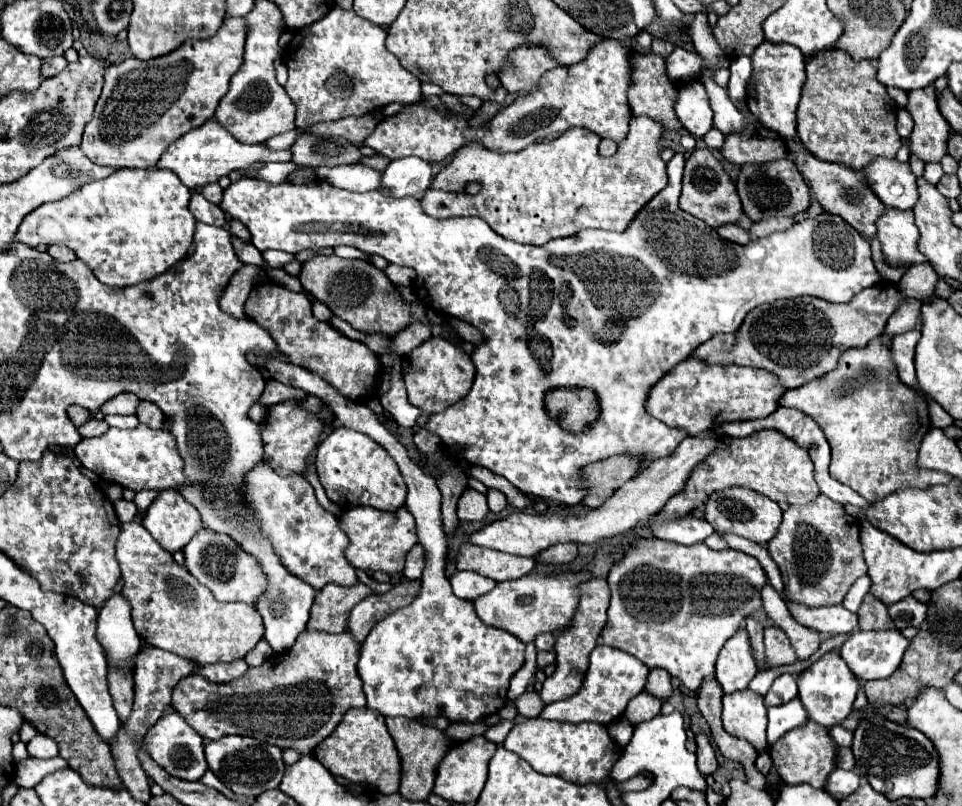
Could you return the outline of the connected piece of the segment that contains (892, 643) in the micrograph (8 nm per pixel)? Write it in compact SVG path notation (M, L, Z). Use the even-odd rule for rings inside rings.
M897 628L877 630L875 634L859 630L841 646L841 658L855 676L879 680L889 678L899 668L907 646L909 640Z

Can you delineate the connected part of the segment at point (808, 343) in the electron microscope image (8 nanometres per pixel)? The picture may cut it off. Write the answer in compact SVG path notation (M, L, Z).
M913 264L897 284L881 280L875 286L859 292L847 304L833 304L813 296L761 304L745 316L745 322L737 332L717 334L717 338L701 344L693 356L719 366L737 364L763 368L765 372L773 372L773 376L781 380L781 386L797 388L831 372L845 350L867 346L869 340L883 332L889 316L905 298L931 298L935 294L937 282L939 276L931 264Z

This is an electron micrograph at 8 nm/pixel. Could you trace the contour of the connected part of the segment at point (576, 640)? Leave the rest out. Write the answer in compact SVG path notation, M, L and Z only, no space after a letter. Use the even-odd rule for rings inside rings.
M593 578L593 580L581 584L581 600L579 600L577 614L573 616L571 626L567 626L565 630L561 630L557 634L557 642L555 642L557 668L555 668L553 676L549 676L543 682L543 688L539 692L539 696L543 698L545 704L551 704L551 702L557 702L557 700L565 700L565 698L573 696L577 692L577 688L581 688L581 682L585 680L585 670L589 666L589 654L597 646L599 634L601 634L603 626L607 624L607 606L609 606L607 580Z

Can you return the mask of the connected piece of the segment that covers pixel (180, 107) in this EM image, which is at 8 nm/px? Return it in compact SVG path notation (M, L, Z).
M225 18L215 36L207 40L189 40L183 42L171 54L161 58L151 58L147 62L137 58L127 58L121 64L111 64L105 70L103 92L95 104L95 112L91 122L85 126L81 150L89 160L99 166L111 168L153 168L161 154L169 144L179 140L193 128L205 124L219 104L219 100L227 94L229 80L235 72L239 72L243 64L245 52L245 18Z

